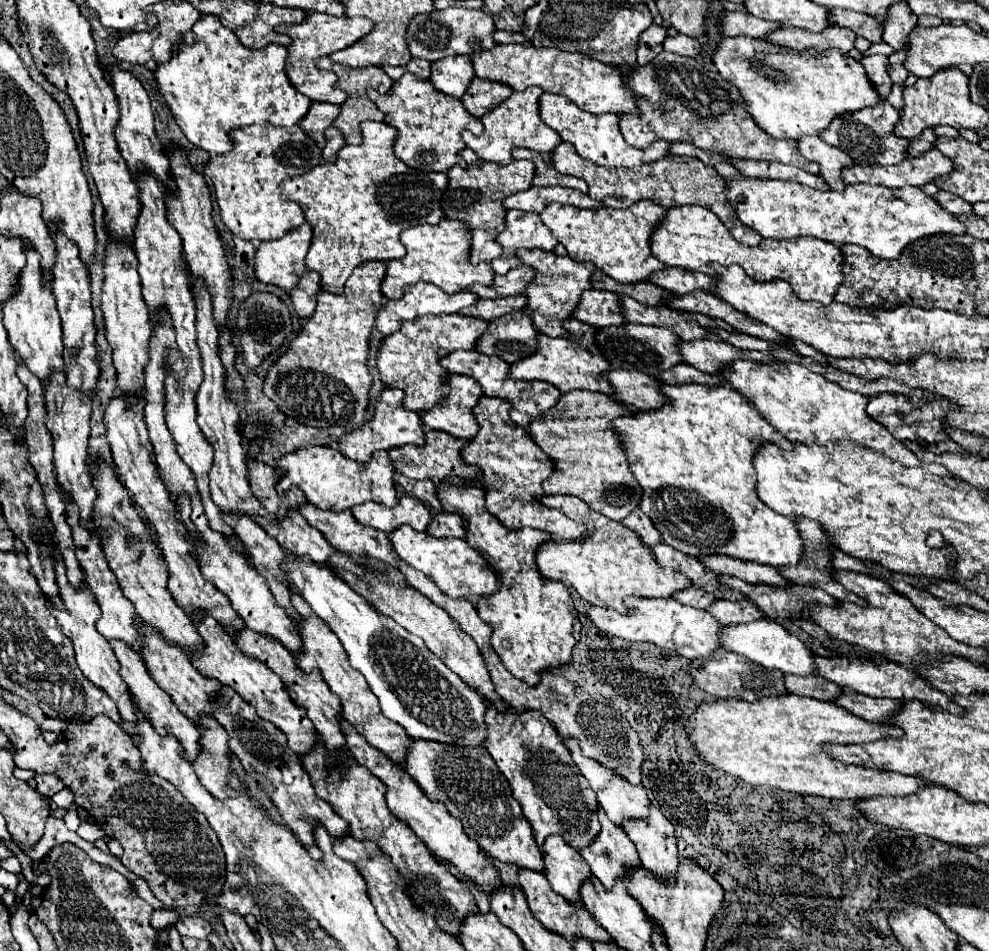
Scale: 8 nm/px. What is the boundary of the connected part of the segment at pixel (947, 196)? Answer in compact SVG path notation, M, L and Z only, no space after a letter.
M940 191L936 195L932 195L934 201L938 201L944 209L948 209L952 215L972 215L972 205L968 205L964 199L952 195L952 193L946 193L946 191Z

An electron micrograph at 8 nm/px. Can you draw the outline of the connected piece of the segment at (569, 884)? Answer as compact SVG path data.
M552 835L544 843L544 863L546 863L546 879L550 881L552 889L568 899L568 903L582 907L580 901L580 887L592 881L592 873L588 863L580 857L578 851L572 851L560 835Z

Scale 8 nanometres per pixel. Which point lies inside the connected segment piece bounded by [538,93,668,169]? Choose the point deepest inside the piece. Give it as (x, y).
(596, 137)

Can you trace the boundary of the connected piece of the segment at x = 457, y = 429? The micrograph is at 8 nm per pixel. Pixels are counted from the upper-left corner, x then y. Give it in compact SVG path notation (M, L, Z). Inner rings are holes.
M448 375L448 395L444 403L432 407L432 411L420 411L420 419L428 429L444 431L452 437L472 439L478 431L478 423L472 417L472 409L482 397L482 389L466 375Z

